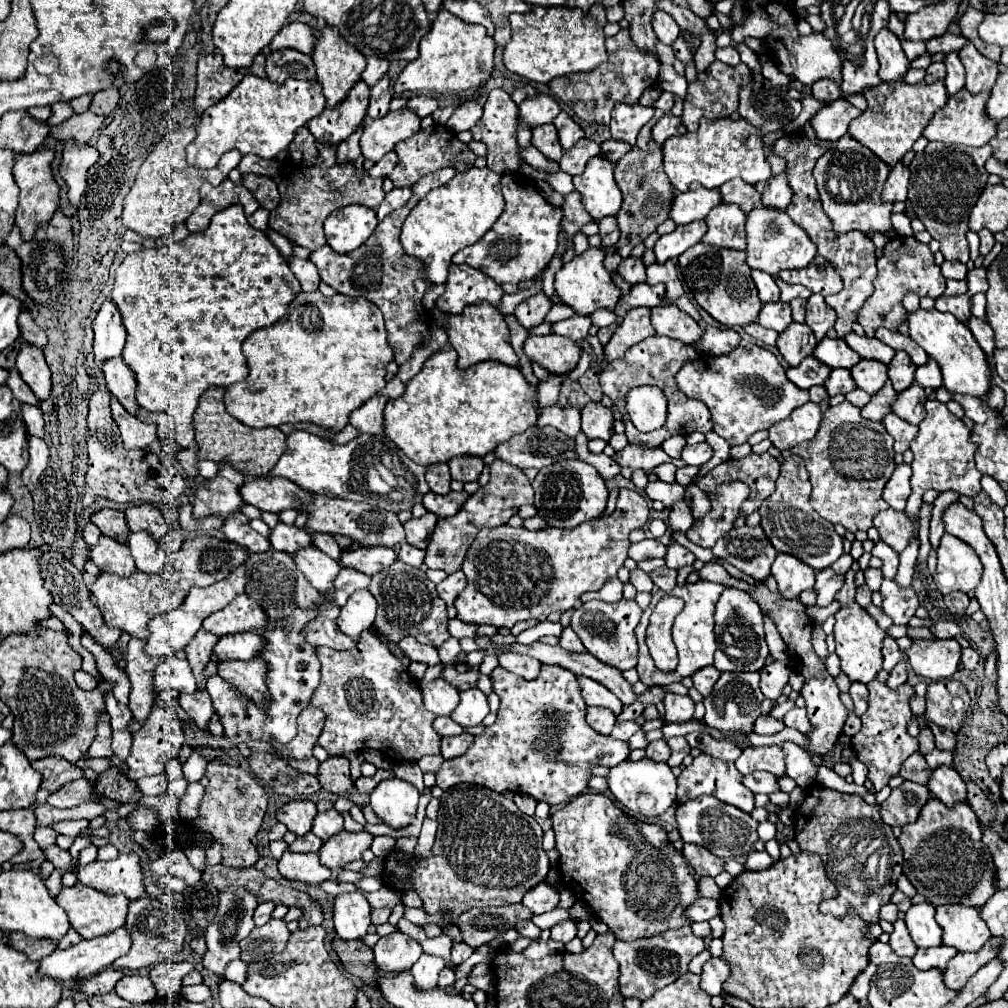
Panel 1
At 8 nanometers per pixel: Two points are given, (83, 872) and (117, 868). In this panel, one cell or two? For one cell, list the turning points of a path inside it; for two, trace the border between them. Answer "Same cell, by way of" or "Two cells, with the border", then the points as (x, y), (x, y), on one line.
Same cell, by way of (102, 881)

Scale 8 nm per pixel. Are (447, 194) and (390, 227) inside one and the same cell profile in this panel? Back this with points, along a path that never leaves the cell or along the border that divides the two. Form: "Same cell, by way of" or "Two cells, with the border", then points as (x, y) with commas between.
Two cells, with the border (428, 269), (428, 266), (422, 260), (408, 255), (404, 251), (400, 243), (402, 227), (410, 211), (430, 191), (449, 183), (459, 172)

